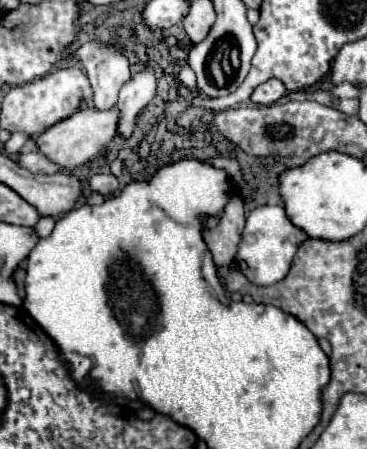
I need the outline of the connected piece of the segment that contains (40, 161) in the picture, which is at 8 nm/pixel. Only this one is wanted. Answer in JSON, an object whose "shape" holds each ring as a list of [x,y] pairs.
{"shape":[[[34,151],[34,153],[26,153],[26,155],[20,155],[20,159],[16,161],[22,169],[28,169],[30,173],[58,173],[60,167],[50,163],[42,153]]]}

